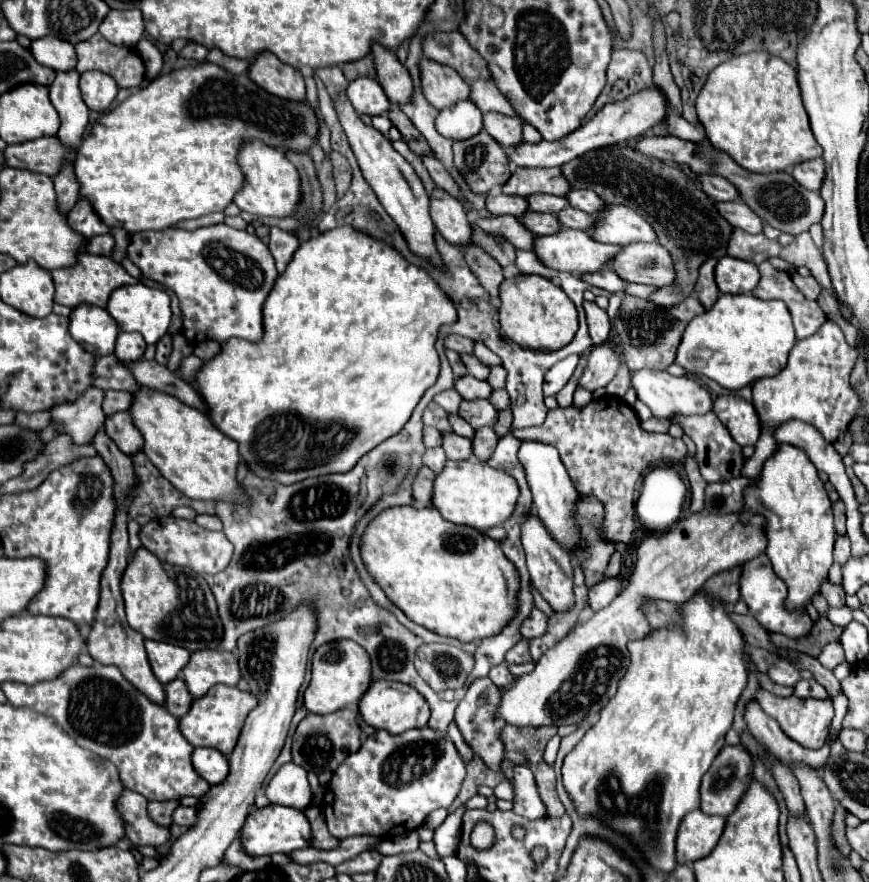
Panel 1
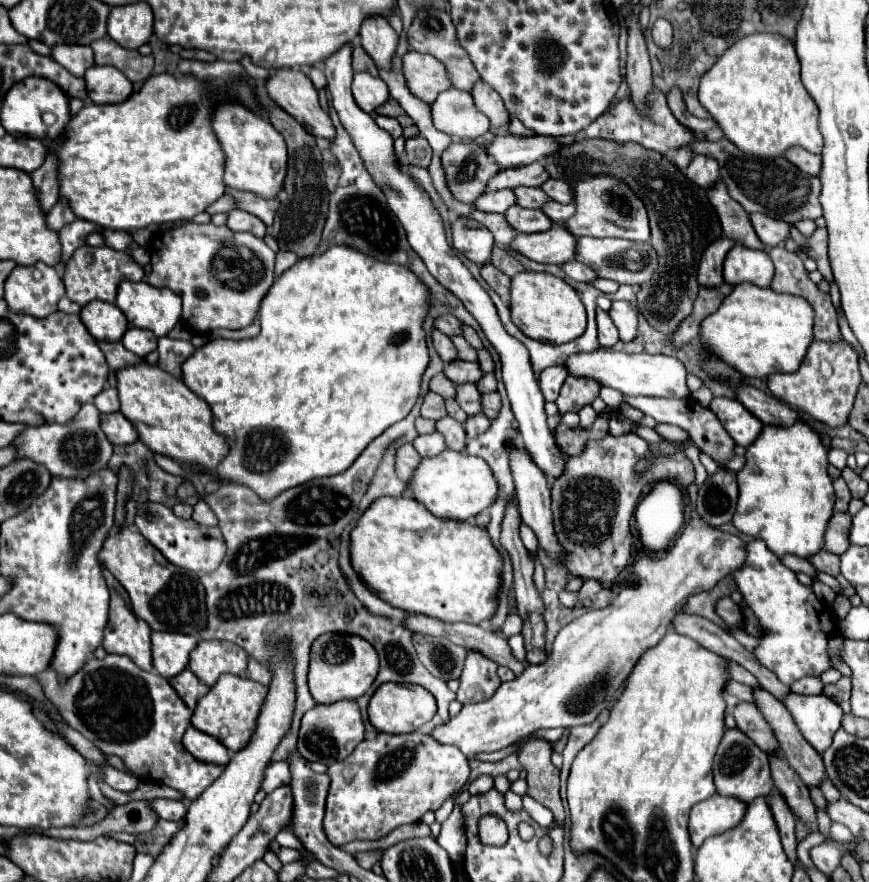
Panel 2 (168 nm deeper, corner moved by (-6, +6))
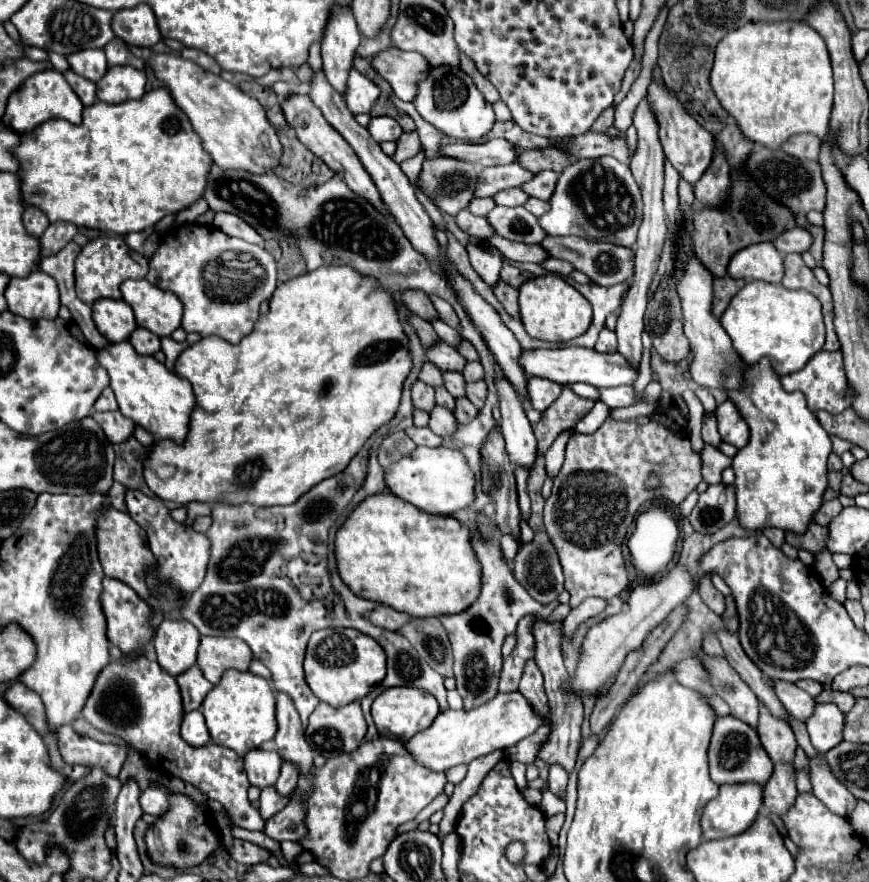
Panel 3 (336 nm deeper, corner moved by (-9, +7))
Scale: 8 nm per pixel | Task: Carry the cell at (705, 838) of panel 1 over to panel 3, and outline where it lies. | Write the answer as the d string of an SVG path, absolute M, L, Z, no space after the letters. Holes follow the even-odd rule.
M723 784L717 798L703 808L703 840L717 840L745 832L763 804L761 792L763 788L759 784Z

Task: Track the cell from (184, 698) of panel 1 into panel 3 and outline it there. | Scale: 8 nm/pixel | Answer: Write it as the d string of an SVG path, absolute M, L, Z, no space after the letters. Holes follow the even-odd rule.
M199 666L189 668L187 672L177 676L177 684L181 688L181 698L183 698L183 708L185 712L191 710L199 710L203 698L207 696L207 692L213 688L213 684L209 684L209 680L201 674Z

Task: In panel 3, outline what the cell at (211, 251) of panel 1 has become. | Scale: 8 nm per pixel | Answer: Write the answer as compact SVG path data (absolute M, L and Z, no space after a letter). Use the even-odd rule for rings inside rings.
M179 226L171 232L159 252L151 258L147 282L171 290L185 306L183 328L201 336L221 336L231 344L245 338L257 318L259 304L267 300L277 286L277 264L273 256L241 238L231 238L215 226Z

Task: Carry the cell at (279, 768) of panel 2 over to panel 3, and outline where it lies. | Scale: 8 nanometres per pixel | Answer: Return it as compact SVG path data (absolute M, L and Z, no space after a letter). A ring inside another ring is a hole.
M251 750L245 758L245 770L249 776L249 782L257 788L267 788L267 786L275 786L279 772L281 772L281 764L283 760L279 758L277 752L269 752L269 750Z

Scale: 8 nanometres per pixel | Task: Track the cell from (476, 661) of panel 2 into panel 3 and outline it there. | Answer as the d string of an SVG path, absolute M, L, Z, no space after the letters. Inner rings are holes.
M479 514L477 530L483 536L483 540L473 538L473 548L475 548L477 558L483 568L481 594L475 600L475 604L471 604L471 608L467 608L467 612L461 612L455 616L441 616L441 622L447 628L447 634L451 636L451 644L453 644L455 680L457 680L457 692L461 694L463 704L465 704L463 708L475 708L475 706L491 700L491 696L495 696L499 672L501 672L501 664L503 664L501 646L503 646L505 636L515 632L517 622L527 614L547 618L559 606L559 600L555 600L551 604L535 602L527 594L527 590L515 582L513 572L509 570L509 564L503 562L501 552L499 552L497 544L493 542L497 536L501 536L501 532L495 528L491 518L487 518L485 514ZM483 526L489 528L489 534L481 532Z

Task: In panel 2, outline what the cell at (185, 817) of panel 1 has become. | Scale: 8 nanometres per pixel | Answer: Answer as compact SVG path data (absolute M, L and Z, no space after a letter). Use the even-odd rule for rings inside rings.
M152 799L150 801L154 813L160 819L168 819L168 821L180 821L186 815L186 807L182 801L174 801L174 799Z

